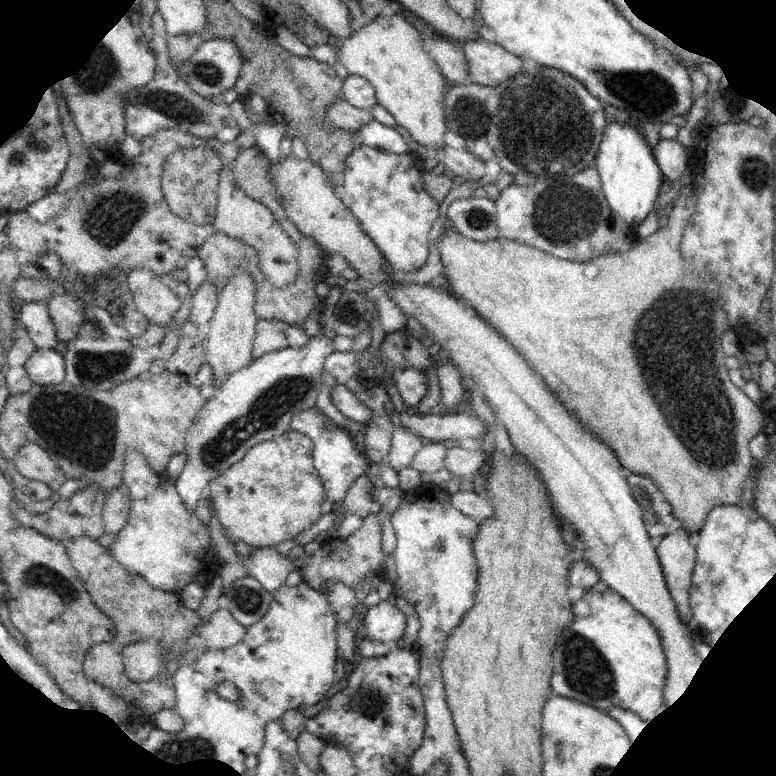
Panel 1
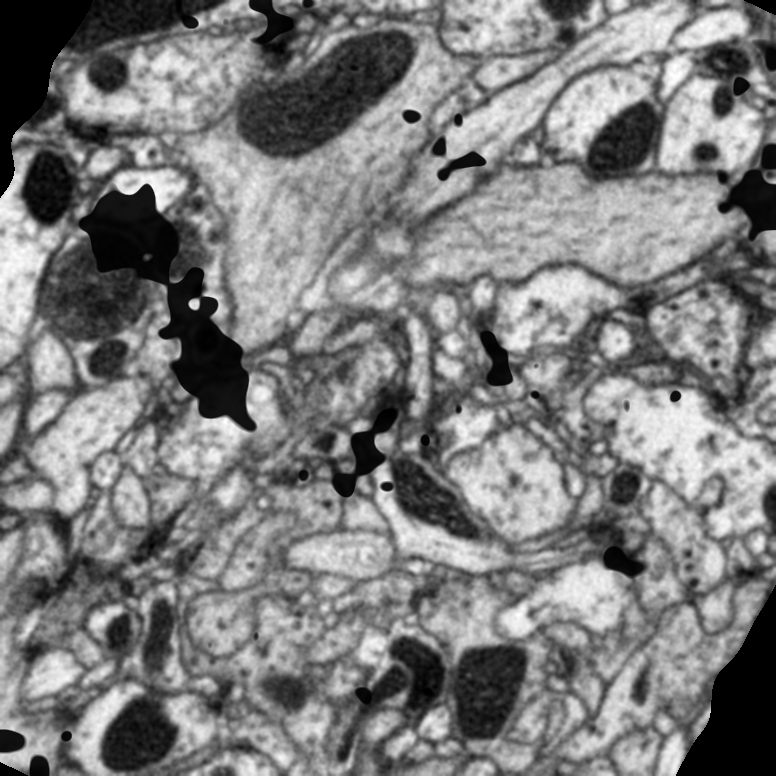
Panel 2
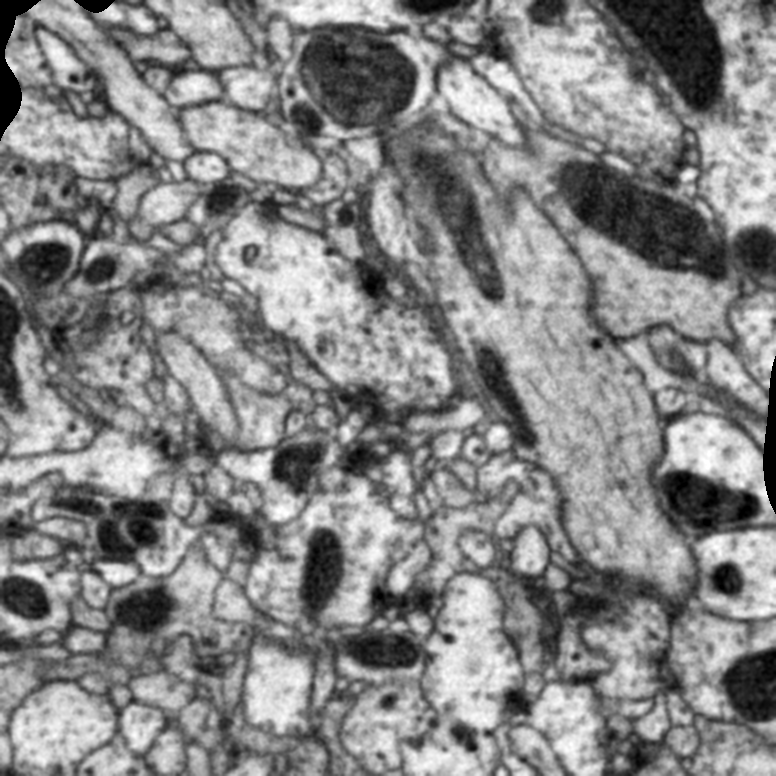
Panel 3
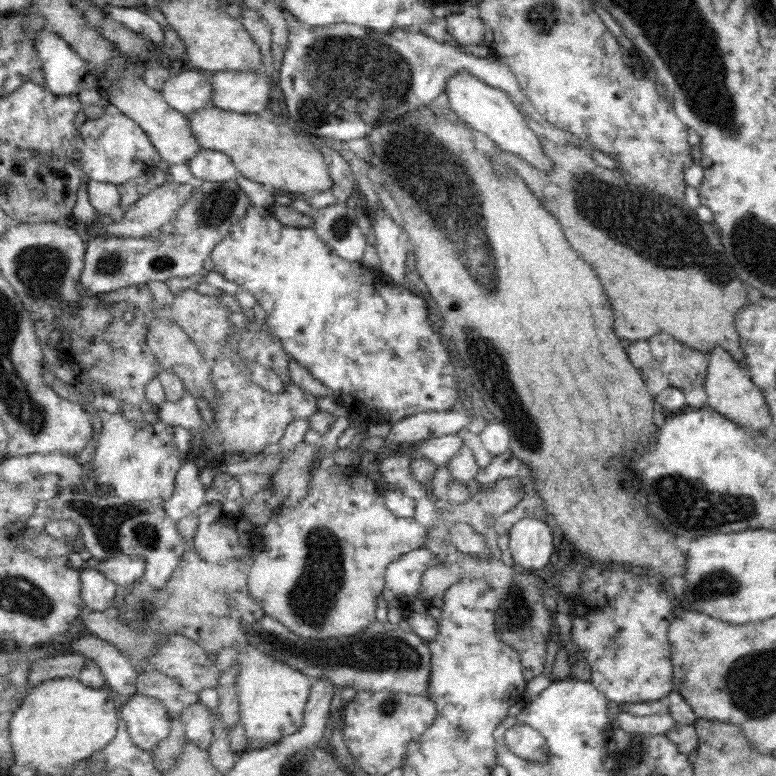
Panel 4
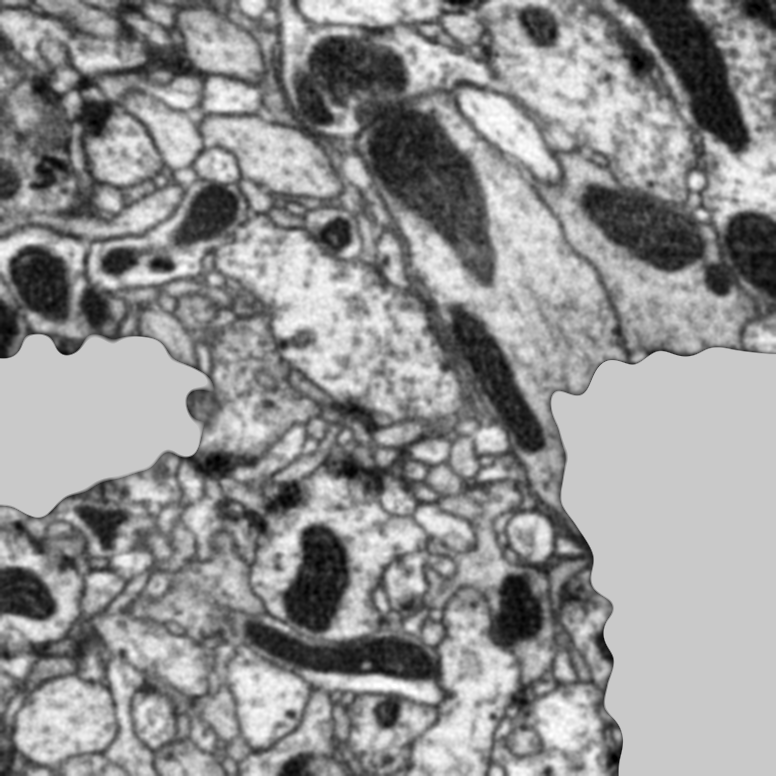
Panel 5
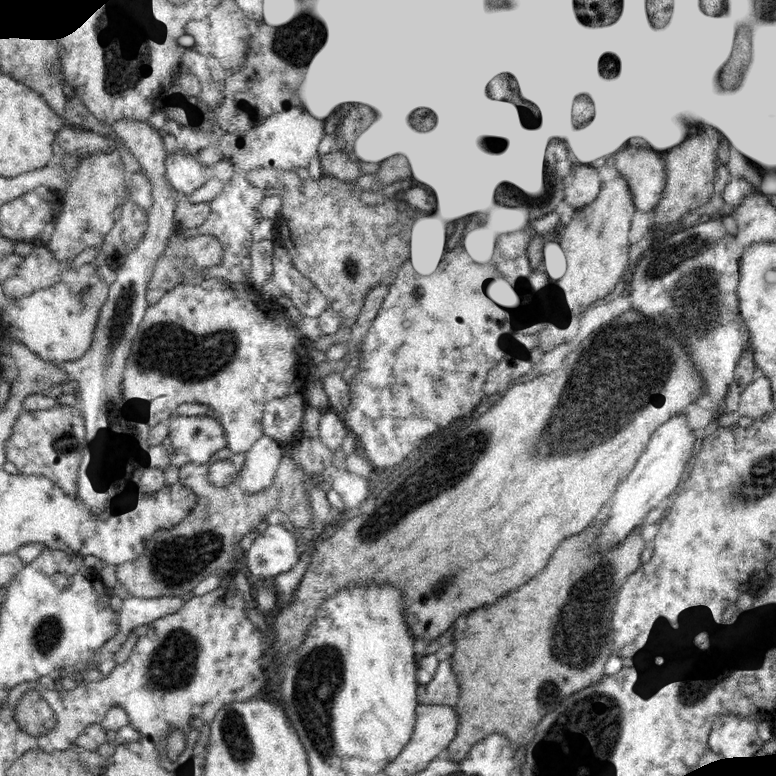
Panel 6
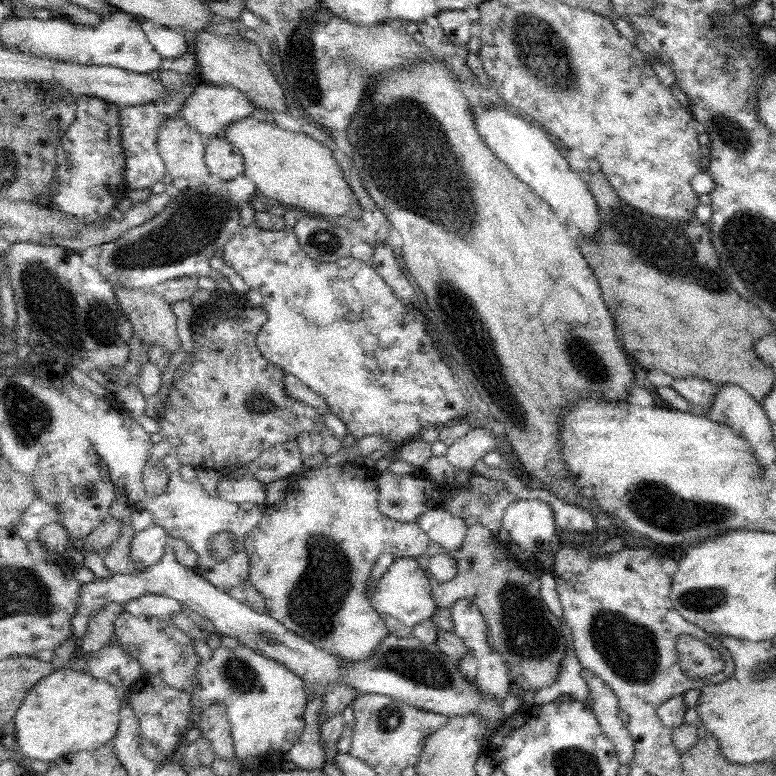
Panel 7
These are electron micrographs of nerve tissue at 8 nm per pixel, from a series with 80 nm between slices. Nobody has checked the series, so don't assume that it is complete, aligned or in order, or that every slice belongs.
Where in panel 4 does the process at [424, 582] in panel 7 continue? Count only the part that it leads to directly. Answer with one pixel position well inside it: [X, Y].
[404, 579]

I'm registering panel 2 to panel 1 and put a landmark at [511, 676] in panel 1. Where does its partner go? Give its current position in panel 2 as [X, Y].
[645, 210]

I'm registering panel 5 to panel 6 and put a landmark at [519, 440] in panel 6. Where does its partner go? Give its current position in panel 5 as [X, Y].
[461, 267]

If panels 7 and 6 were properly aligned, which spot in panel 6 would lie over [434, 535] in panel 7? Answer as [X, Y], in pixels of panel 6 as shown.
[251, 458]

